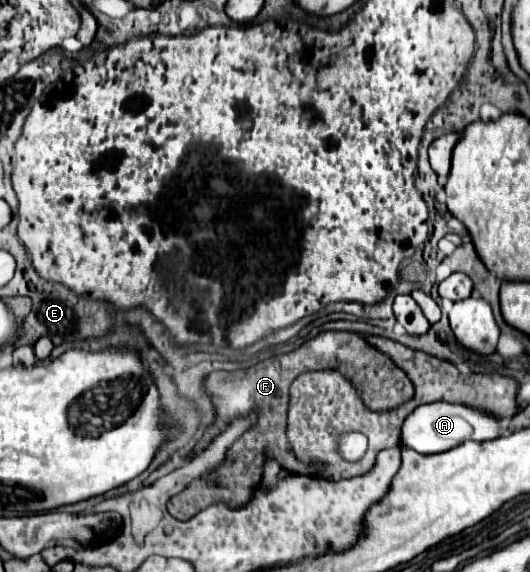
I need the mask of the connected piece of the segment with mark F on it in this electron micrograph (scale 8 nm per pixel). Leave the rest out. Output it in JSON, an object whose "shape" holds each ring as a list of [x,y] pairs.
{"shape":[[[320,332],[316,338],[304,342],[300,348],[296,348],[288,354],[258,362],[252,368],[234,370],[234,372],[210,372],[204,378],[204,388],[212,400],[216,418],[214,418],[214,424],[210,426],[210,430],[206,430],[204,436],[194,446],[192,456],[206,450],[214,442],[214,438],[226,426],[230,426],[230,422],[234,422],[236,418],[248,418],[250,412],[256,412],[258,414],[256,424],[250,430],[246,430],[232,444],[222,466],[214,468],[208,478],[196,478],[184,492],[176,494],[170,500],[168,512],[176,520],[184,522],[216,502],[224,502],[230,508],[246,504],[252,498],[252,494],[258,486],[258,480],[262,480],[262,464],[264,464],[266,456],[276,458],[280,462],[280,466],[292,474],[310,474],[310,466],[298,462],[292,456],[292,452],[288,450],[288,442],[286,442],[288,388],[290,388],[292,380],[296,376],[300,376],[302,372],[314,372],[314,370],[326,370],[326,368],[342,372],[342,376],[346,376],[354,384],[364,406],[370,410],[398,408],[400,404],[404,404],[406,400],[410,400],[414,396],[414,386],[404,376],[404,372],[386,354],[372,348],[356,332]]]}

